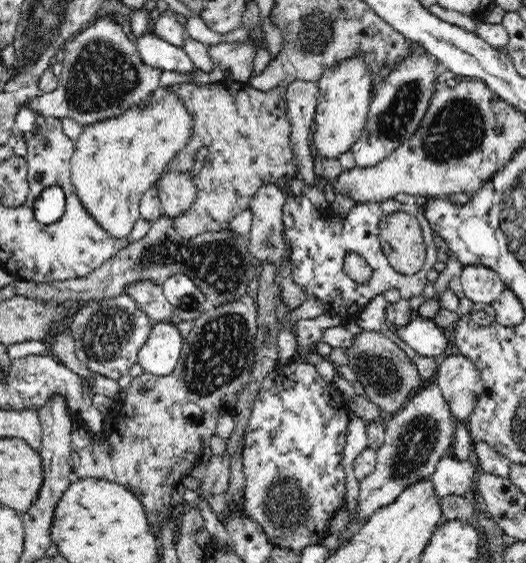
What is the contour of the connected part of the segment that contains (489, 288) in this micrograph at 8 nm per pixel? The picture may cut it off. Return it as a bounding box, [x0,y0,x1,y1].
[460,265,505,303]

